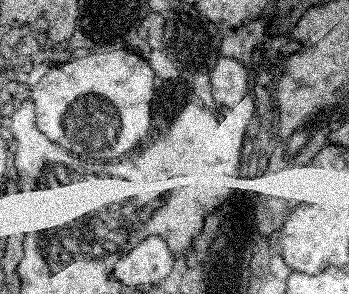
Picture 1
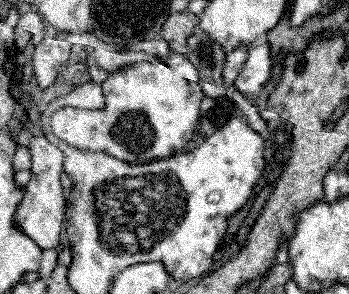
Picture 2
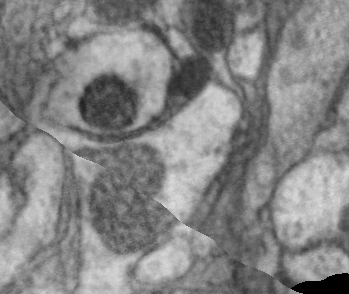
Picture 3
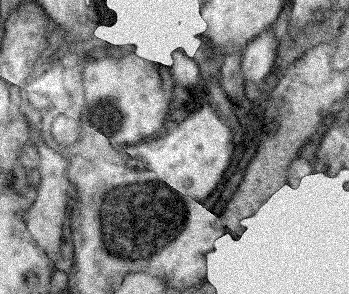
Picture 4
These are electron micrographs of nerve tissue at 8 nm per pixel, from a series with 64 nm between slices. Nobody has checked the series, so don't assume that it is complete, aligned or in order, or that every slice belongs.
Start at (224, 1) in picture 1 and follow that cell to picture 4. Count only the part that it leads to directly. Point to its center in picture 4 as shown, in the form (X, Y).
(231, 20)

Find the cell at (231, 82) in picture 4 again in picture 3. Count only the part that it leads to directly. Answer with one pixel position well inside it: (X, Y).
(244, 19)

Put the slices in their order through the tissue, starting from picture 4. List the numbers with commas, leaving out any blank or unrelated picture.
4, 2, 3, 1

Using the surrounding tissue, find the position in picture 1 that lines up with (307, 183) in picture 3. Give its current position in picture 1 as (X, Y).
(318, 216)

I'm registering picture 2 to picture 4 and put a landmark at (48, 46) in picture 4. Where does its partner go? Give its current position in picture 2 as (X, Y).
(78, 60)

